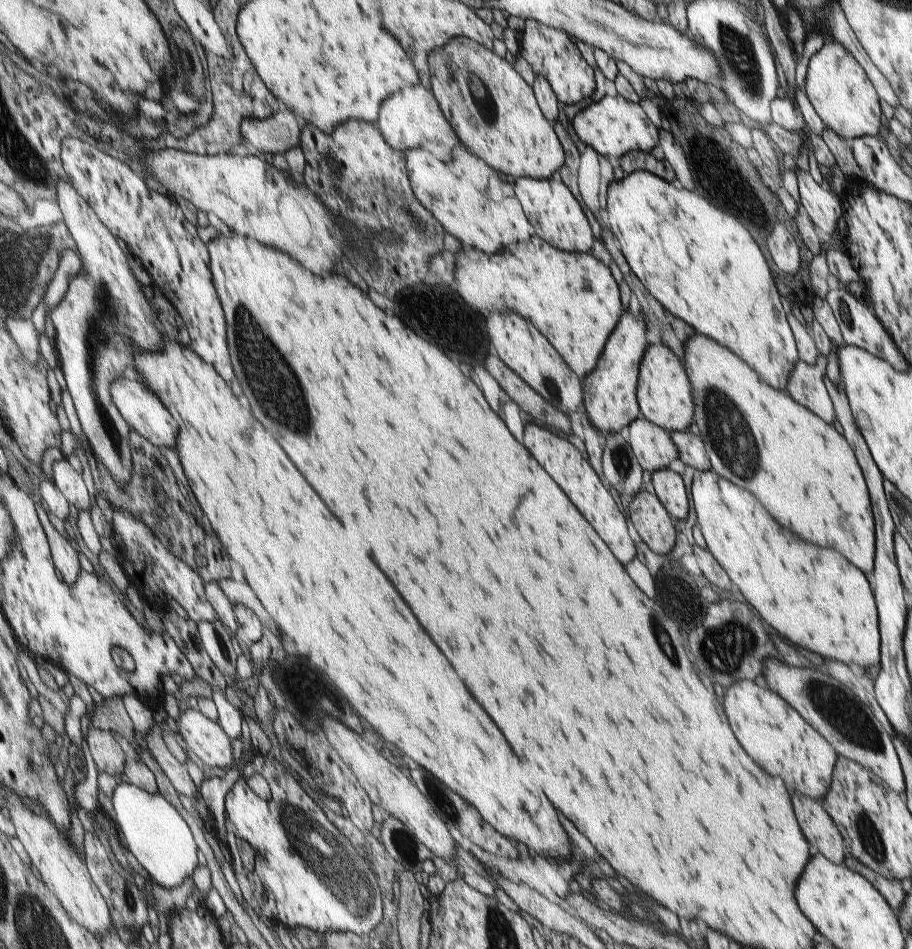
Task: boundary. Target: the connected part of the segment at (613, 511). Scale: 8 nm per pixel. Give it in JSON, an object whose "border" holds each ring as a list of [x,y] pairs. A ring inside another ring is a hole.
{"border":[[[526,424],[525,428],[524,446],[528,446],[528,450],[532,450],[532,456],[540,462],[540,466],[548,472],[552,480],[566,492],[566,496],[572,500],[572,504],[582,513],[590,526],[598,532],[598,536],[606,542],[606,546],[612,550],[612,554],[624,564],[636,560],[636,548],[630,538],[626,518],[618,510],[612,494],[600,482],[592,465],[582,458],[582,454],[570,442],[564,440],[563,434],[554,430],[551,432],[533,424]]]}

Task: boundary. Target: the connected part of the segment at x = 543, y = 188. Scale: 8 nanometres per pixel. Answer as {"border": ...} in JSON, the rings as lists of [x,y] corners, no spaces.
{"border":[[[556,177],[551,179],[515,179],[514,190],[523,210],[535,227],[535,236],[546,240],[557,249],[568,253],[590,253],[592,250],[592,231],[586,216],[582,216],[580,203],[574,198],[570,189]]]}

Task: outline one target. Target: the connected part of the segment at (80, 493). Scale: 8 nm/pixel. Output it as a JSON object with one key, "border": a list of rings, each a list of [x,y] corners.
{"border":[[[69,458],[56,461],[52,480],[62,489],[68,500],[75,505],[80,512],[92,508],[92,495],[90,488],[84,480],[84,476],[76,470]]]}

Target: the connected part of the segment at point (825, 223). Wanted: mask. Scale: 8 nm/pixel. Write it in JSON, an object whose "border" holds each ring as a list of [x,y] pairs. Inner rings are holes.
{"border":[[[798,168],[795,173],[801,205],[818,228],[834,236],[838,220],[842,218],[841,196],[826,185],[819,185],[809,172]]]}

